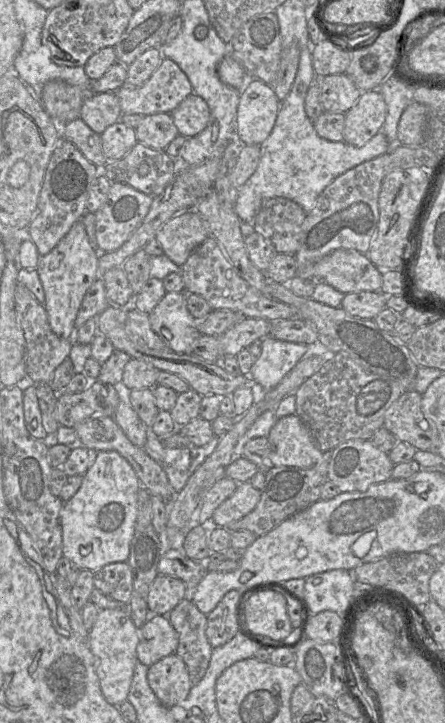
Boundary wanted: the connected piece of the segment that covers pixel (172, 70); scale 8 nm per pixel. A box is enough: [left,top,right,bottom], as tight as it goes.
[115,57,192,116]

